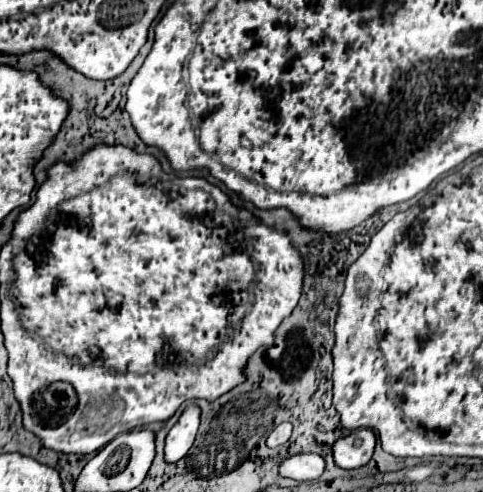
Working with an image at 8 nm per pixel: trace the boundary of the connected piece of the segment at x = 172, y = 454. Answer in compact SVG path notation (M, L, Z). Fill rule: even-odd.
M187 405L185 411L181 413L179 421L171 427L171 431L165 439L167 463L175 463L187 455L187 451L191 449L191 445L195 441L199 421L201 421L201 409L197 405Z

